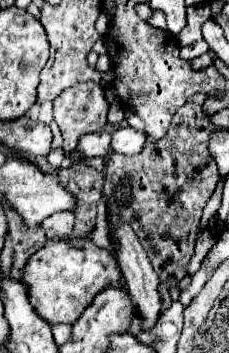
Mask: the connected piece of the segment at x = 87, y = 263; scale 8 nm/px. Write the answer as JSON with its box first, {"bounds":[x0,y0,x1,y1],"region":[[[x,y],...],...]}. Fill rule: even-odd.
{"bounds":[21,239,123,325],"region":[[[51,239],[51,241],[47,241],[35,255],[29,257],[29,261],[25,265],[25,271],[23,271],[23,277],[21,277],[23,283],[29,289],[31,305],[51,325],[75,323],[81,317],[81,313],[93,303],[97,293],[101,293],[107,287],[121,287],[123,285],[119,265],[117,265],[111,249],[101,249],[101,247],[93,245],[93,243],[81,249],[81,247],[71,247],[69,243],[73,243],[73,241],[65,241],[65,239]]]}

